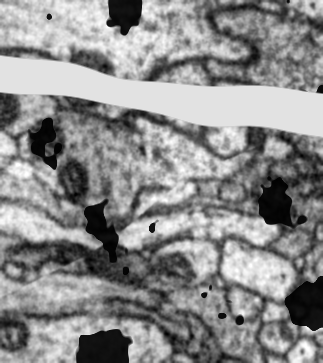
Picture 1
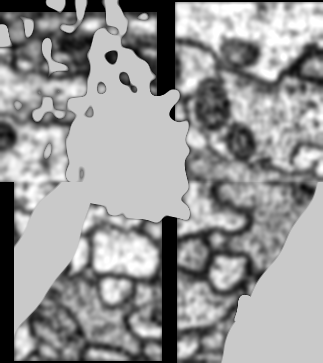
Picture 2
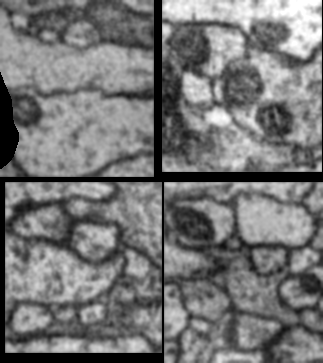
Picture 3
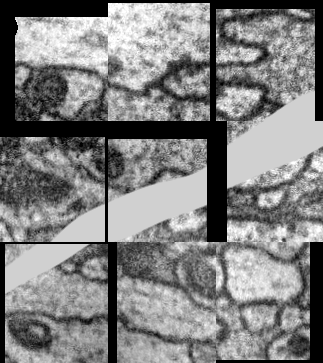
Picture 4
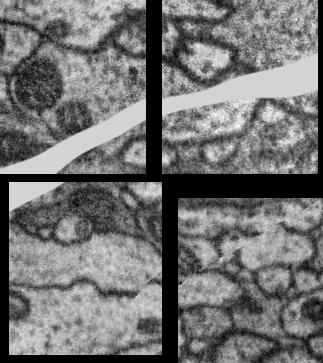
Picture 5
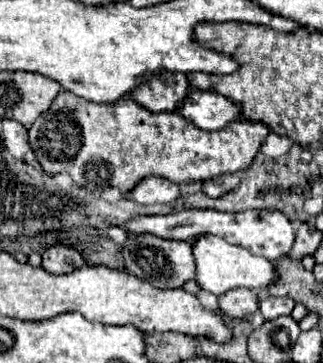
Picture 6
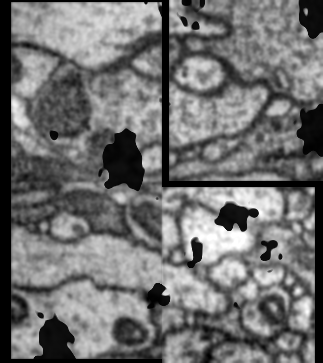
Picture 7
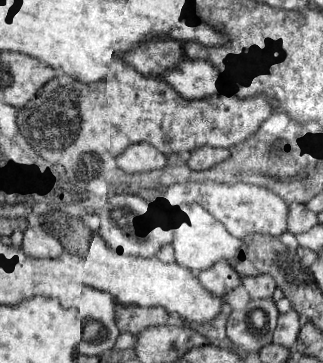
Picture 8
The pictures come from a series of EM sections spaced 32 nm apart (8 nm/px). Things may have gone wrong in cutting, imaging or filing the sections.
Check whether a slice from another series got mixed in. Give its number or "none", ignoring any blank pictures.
none

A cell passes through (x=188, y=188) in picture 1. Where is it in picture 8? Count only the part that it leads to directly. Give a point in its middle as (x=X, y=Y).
(x=140, y=158)

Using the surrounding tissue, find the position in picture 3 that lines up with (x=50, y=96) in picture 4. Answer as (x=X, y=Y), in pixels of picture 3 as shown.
(x=192, y=53)

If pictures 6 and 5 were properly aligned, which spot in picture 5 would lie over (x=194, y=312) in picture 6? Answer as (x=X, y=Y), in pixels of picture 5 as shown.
(x=229, y=289)

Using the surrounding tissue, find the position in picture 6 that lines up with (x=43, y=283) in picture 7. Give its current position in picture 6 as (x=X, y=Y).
(x=32, y=314)

